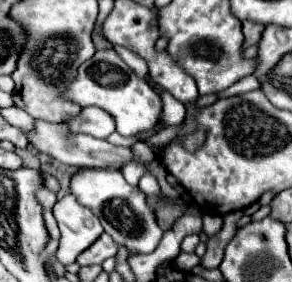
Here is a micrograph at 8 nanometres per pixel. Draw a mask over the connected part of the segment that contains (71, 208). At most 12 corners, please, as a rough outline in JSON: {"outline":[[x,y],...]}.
{"outline":[[72,195],[56,201],[56,259],[70,265],[102,235],[98,217]]}

